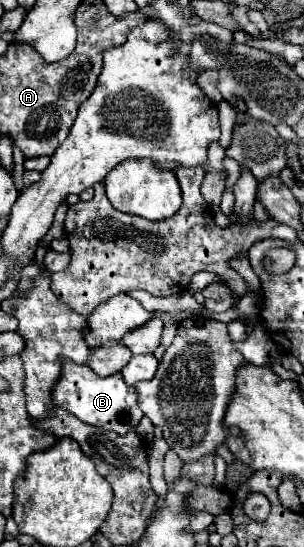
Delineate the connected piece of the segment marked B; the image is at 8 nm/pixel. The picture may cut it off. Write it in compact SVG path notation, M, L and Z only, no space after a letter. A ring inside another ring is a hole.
M62 358L62 374L54 384L52 392L54 392L52 394L54 406L72 412L78 420L86 424L112 430L116 434L126 434L130 428L138 426L142 418L142 410L138 410L138 402L136 402L136 390L122 380L120 372L102 378L94 374L86 364L76 364Z

